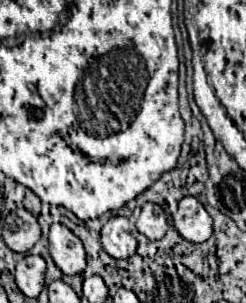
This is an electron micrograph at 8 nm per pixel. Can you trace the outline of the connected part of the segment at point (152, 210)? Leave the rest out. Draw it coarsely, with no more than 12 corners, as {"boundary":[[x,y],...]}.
{"boundary":[[147,202],[137,230],[149,240],[165,236],[169,224],[161,206]]}

